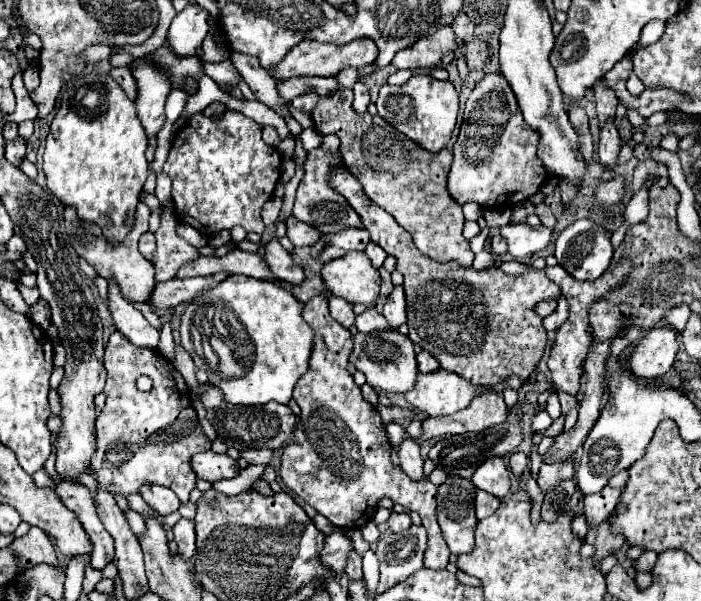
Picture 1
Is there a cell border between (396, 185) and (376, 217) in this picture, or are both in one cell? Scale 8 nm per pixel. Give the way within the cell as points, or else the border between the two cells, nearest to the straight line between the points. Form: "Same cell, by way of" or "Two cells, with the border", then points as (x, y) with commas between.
Two cells, with the border (355, 177), (362, 185), (366, 196), (374, 204), (380, 206), (382, 210), (388, 212), (390, 216), (393, 216), (394, 220), (412, 236)

